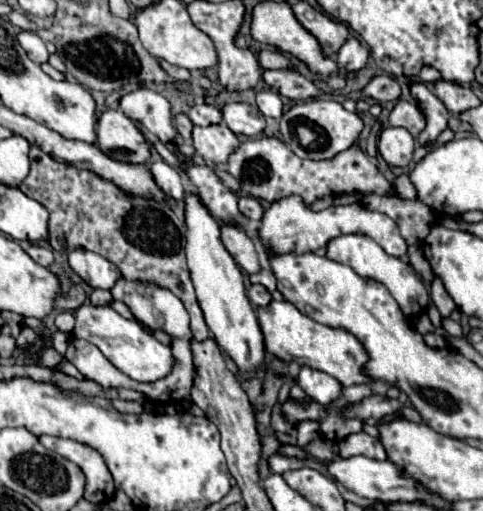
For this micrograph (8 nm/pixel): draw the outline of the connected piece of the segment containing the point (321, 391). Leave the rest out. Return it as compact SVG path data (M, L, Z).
M303 366L297 376L297 382L309 398L313 398L321 404L331 404L337 398L341 398L341 390L343 390L341 382L325 372L311 370L311 368Z

